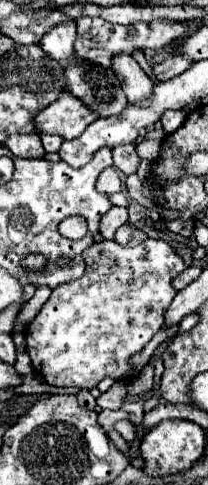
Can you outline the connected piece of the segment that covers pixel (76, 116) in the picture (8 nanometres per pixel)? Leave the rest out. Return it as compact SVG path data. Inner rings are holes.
M59 93L57 101L49 103L35 117L35 129L39 133L59 135L63 139L79 137L87 125L91 125L99 115L89 111L79 99L73 99L71 93Z

